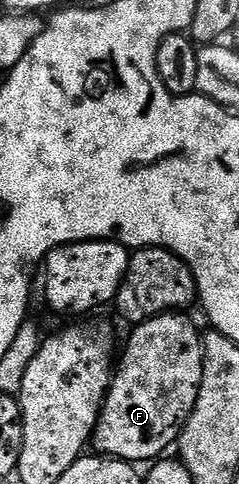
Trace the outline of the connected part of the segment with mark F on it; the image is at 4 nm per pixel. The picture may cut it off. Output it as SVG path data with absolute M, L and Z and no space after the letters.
M161 313L142 325L133 326L134 334L126 345L126 358L122 370L113 374L102 411L98 415L98 425L94 428L92 449L95 454L112 457L116 461L153 462L161 458L166 448L173 446L182 434L182 428L196 407L196 399L202 382L202 350L204 337L186 315Z

